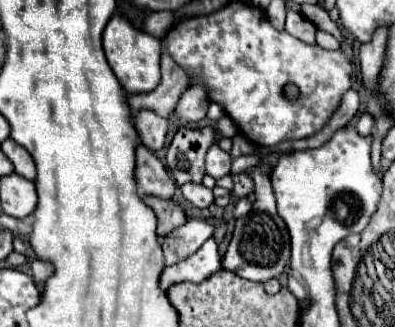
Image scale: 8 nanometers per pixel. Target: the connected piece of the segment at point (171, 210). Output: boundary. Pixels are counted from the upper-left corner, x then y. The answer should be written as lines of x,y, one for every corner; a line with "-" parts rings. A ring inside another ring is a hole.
142,195
142,199
144,199
146,205
150,205
156,211
158,235
168,235
174,227
180,227
186,221
182,207
174,205
172,201
164,201
164,199
150,197
150,195

